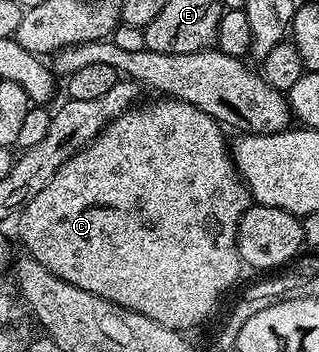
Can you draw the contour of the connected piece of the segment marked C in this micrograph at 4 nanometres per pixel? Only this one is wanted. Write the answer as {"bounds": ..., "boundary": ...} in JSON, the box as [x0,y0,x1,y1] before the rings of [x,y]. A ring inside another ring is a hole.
{"bounds":[16,96,251,331],"boundary":[[[162,96],[161,101],[149,101],[138,104],[119,115],[98,135],[87,147],[79,150],[74,157],[67,159],[59,171],[31,199],[26,203],[16,218],[17,233],[25,244],[24,252],[34,257],[51,275],[71,283],[75,287],[83,287],[83,291],[91,291],[91,295],[99,295],[111,303],[124,309],[135,311],[139,315],[147,315],[147,319],[155,319],[155,323],[163,323],[163,327],[171,327],[178,331],[189,331],[192,325],[197,325],[217,305],[221,293],[225,293],[237,281],[237,276],[243,270],[243,262],[237,250],[237,232],[241,217],[249,209],[251,198],[249,188],[237,173],[233,163],[230,142],[225,142],[226,130],[220,121],[207,115],[199,107],[186,101],[179,101],[176,97]]]}

